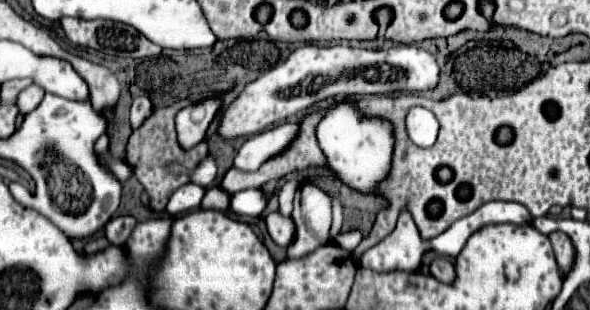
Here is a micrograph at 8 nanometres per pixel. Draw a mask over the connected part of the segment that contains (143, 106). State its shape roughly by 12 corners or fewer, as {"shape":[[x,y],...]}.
{"shape":[[136,97],[130,107],[130,127],[138,129],[152,113],[148,97]]}

